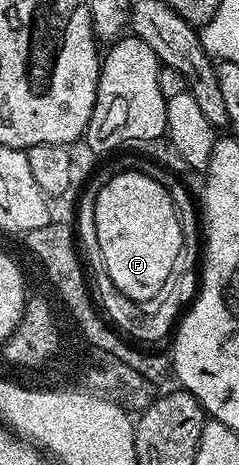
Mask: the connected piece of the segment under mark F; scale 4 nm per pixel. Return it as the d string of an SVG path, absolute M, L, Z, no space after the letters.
M133 170L111 177L111 181L99 189L95 199L95 230L105 271L114 285L134 304L145 305L148 299L156 300L164 282L174 270L180 247L184 245L181 222L169 191L158 180Z

